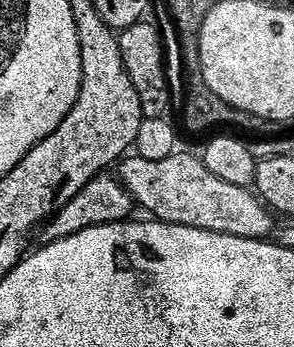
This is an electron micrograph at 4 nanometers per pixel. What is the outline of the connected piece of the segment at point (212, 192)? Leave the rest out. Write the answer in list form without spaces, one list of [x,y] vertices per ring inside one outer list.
[[[181,152],[164,160],[128,156],[119,163],[119,170],[119,181],[132,193],[135,205],[145,206],[153,219],[243,238],[264,240],[271,235],[273,211],[249,187],[218,180],[206,168],[203,157]]]

